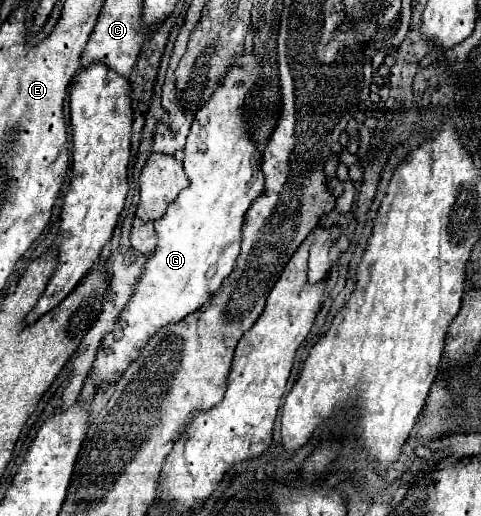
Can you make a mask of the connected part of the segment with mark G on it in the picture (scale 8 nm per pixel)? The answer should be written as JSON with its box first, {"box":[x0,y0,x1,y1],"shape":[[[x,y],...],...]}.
{"box":[85,52,265,394],"shape":[[[247,52],[237,58],[221,88],[217,88],[217,92],[211,96],[213,100],[201,106],[195,114],[183,160],[189,188],[185,188],[173,200],[173,204],[169,204],[163,218],[157,220],[157,248],[147,258],[143,274],[137,280],[131,298],[119,312],[113,330],[97,348],[85,380],[93,388],[93,394],[101,386],[115,384],[161,326],[179,322],[207,304],[229,272],[233,272],[241,250],[243,216],[265,188],[261,154],[245,134],[247,122],[241,112],[241,106],[245,104],[245,98],[249,96],[257,78],[257,56]]]}

